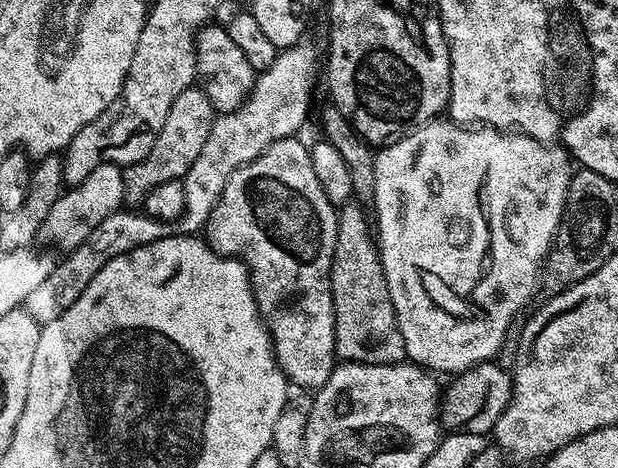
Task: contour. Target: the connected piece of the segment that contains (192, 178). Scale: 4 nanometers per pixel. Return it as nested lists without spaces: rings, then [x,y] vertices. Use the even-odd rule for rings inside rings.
[[[302,40],[298,44],[281,49],[274,62],[265,70],[259,71],[256,84],[248,93],[248,98],[244,103],[234,112],[221,114],[212,122],[210,136],[206,136],[206,144],[202,144],[202,152],[198,152],[198,160],[194,160],[194,164],[190,164],[190,168],[182,179],[186,192],[186,204],[182,216],[176,219],[174,226],[170,222],[159,222],[149,218],[147,214],[137,212],[132,208],[121,208],[114,211],[110,216],[106,216],[106,220],[102,220],[102,224],[98,224],[98,228],[94,228],[94,232],[90,232],[90,236],[86,236],[86,240],[82,240],[82,244],[78,244],[78,248],[67,251],[57,261],[50,276],[46,276],[46,280],[42,280],[42,284],[38,284],[38,288],[34,288],[28,293],[23,309],[27,310],[28,314],[34,316],[34,320],[41,324],[58,320],[58,316],[62,316],[62,312],[66,312],[66,308],[70,308],[70,304],[74,304],[74,300],[78,300],[78,296],[82,296],[82,292],[86,292],[86,284],[90,284],[90,280],[94,280],[94,276],[98,276],[98,272],[102,268],[106,268],[106,264],[110,264],[110,260],[114,260],[114,256],[122,256],[134,248],[145,246],[159,238],[167,238],[169,234],[173,233],[173,230],[177,234],[199,235],[207,227],[210,216],[232,173],[238,168],[250,164],[250,160],[254,160],[262,152],[266,152],[266,148],[270,148],[270,144],[283,138],[295,138],[301,133],[299,130],[303,128],[304,121],[308,118],[308,105],[312,102],[312,69],[315,66],[316,50],[308,43],[308,40]]]

